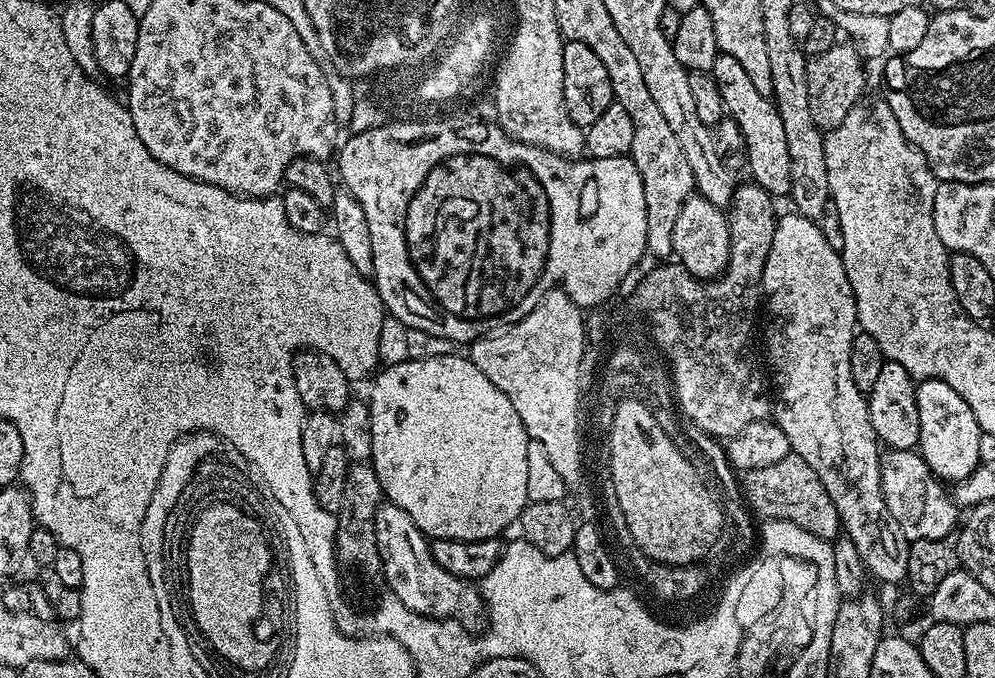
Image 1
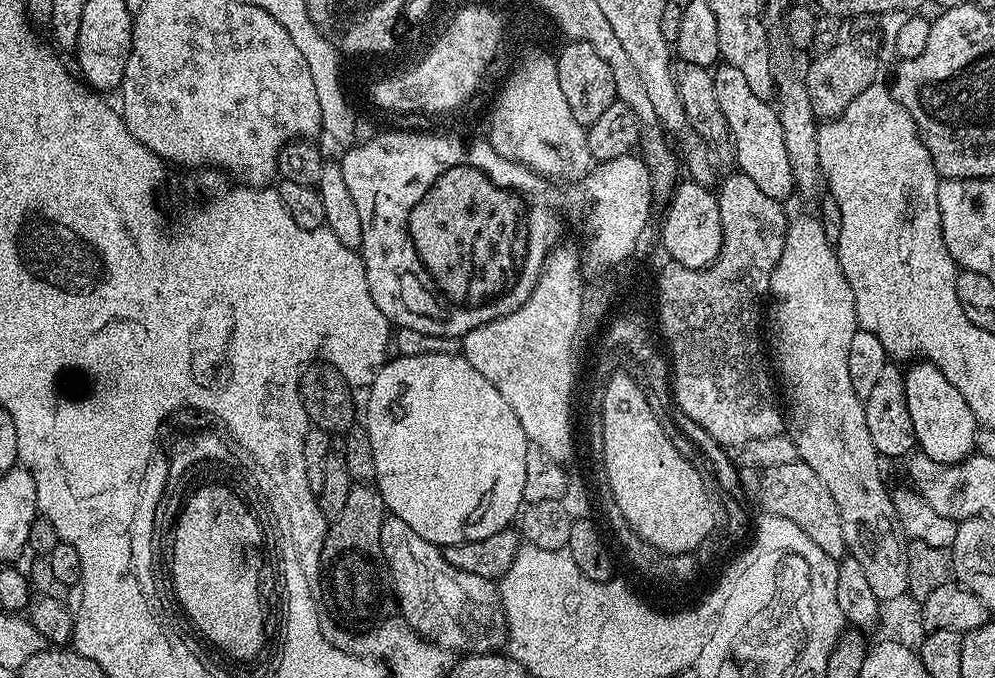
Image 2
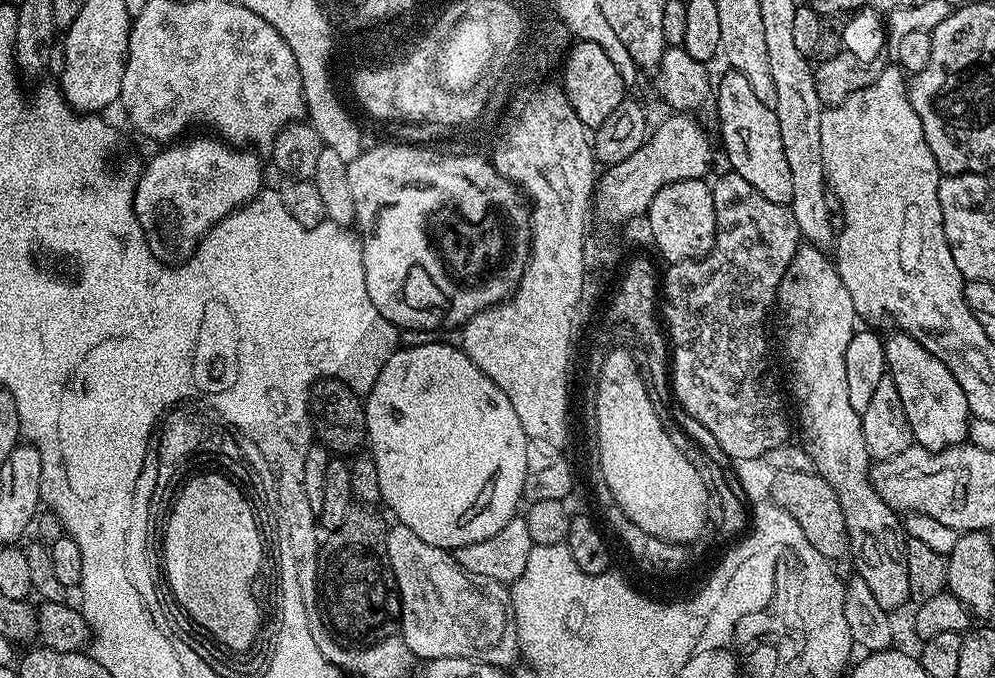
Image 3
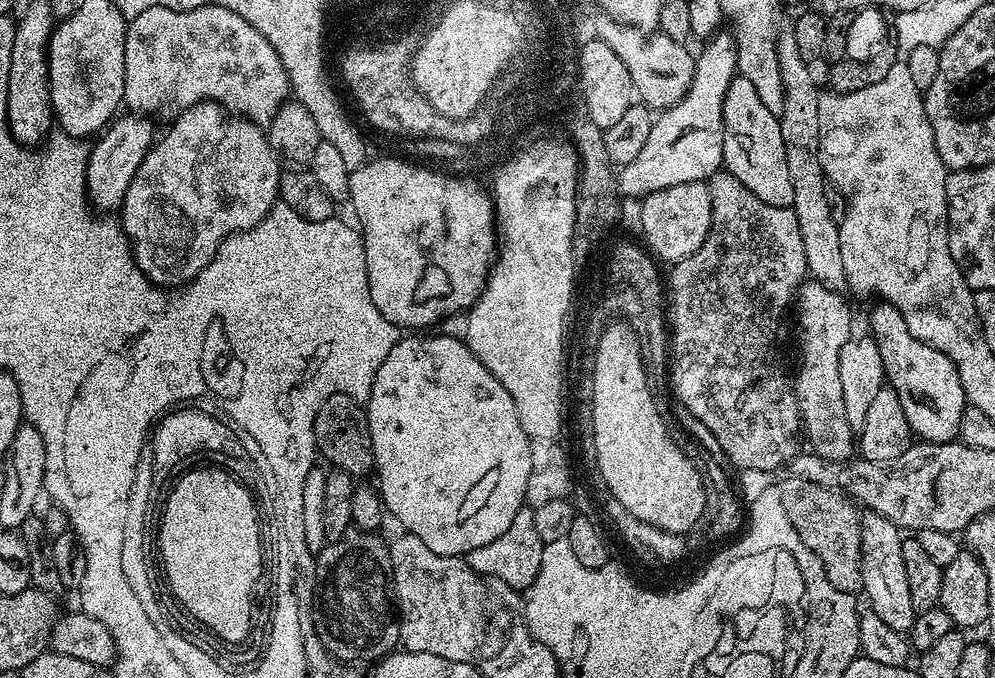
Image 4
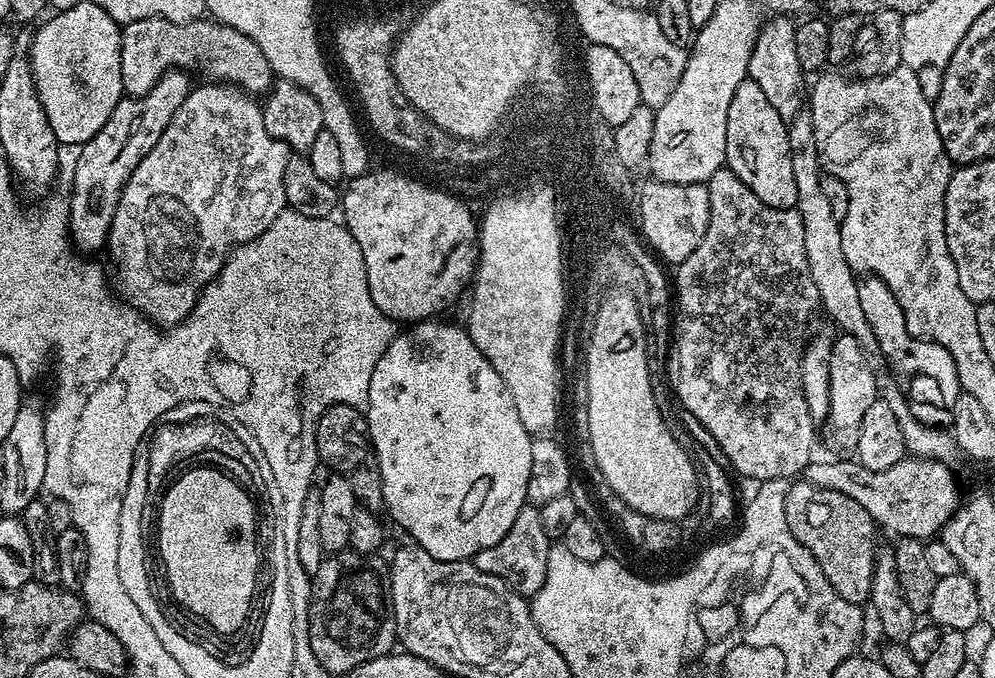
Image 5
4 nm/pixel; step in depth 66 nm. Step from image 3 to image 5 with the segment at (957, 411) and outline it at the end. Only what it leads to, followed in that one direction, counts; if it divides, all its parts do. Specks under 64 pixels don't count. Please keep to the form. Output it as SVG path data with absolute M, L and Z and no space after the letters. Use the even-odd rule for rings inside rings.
M864 274L857 279L856 285L864 317L866 322L870 322L870 330L876 339L875 349L884 355L887 371L906 398L910 414L914 414L918 422L926 422L926 426L944 428L951 425L954 402L958 402L962 391L954 358L950 358L950 353L932 340L910 334L902 306L898 306L898 298L890 294L890 286L886 286L882 278Z

